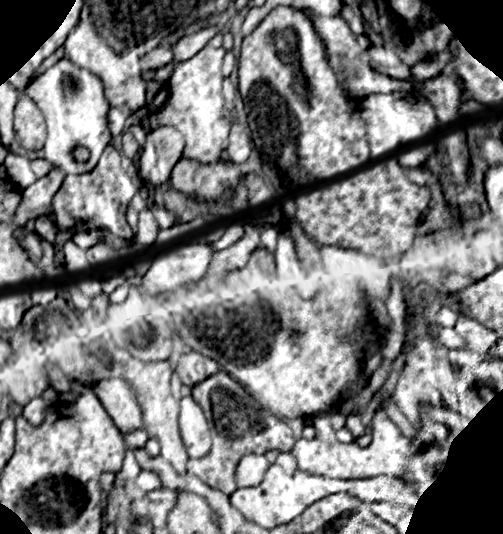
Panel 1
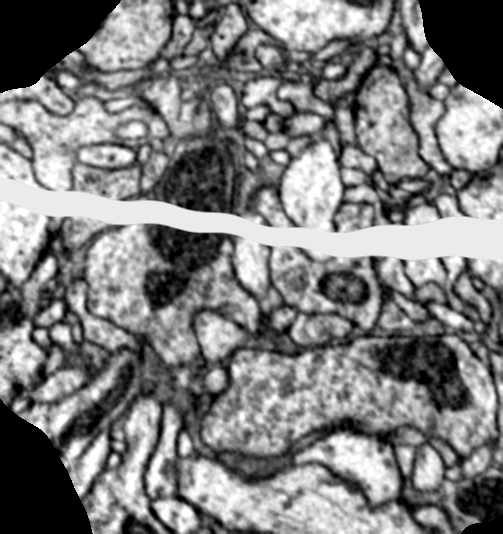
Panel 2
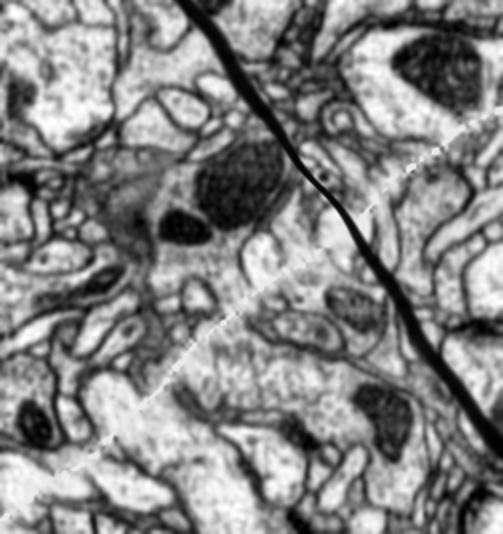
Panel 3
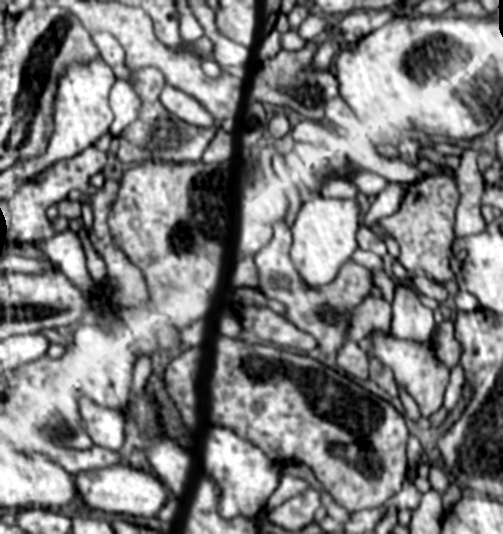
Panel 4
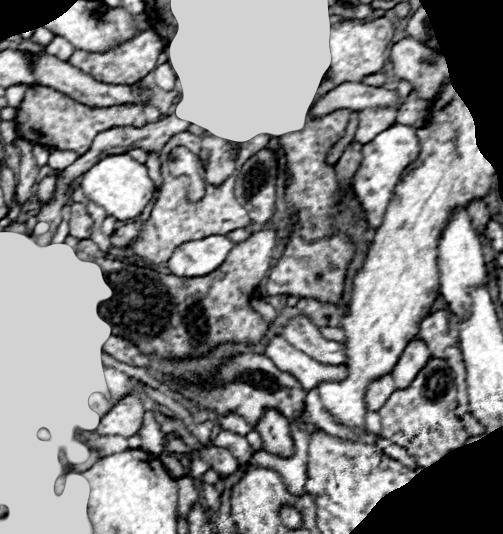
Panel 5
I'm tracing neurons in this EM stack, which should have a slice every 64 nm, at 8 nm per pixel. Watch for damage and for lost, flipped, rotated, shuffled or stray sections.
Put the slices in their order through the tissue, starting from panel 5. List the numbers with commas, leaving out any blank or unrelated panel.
5, 3, 2, 4, 1

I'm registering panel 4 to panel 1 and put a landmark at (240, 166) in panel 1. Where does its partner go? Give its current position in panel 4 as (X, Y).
(335, 344)

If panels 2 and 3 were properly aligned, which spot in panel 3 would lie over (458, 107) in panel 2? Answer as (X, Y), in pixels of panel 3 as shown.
(497, 249)

